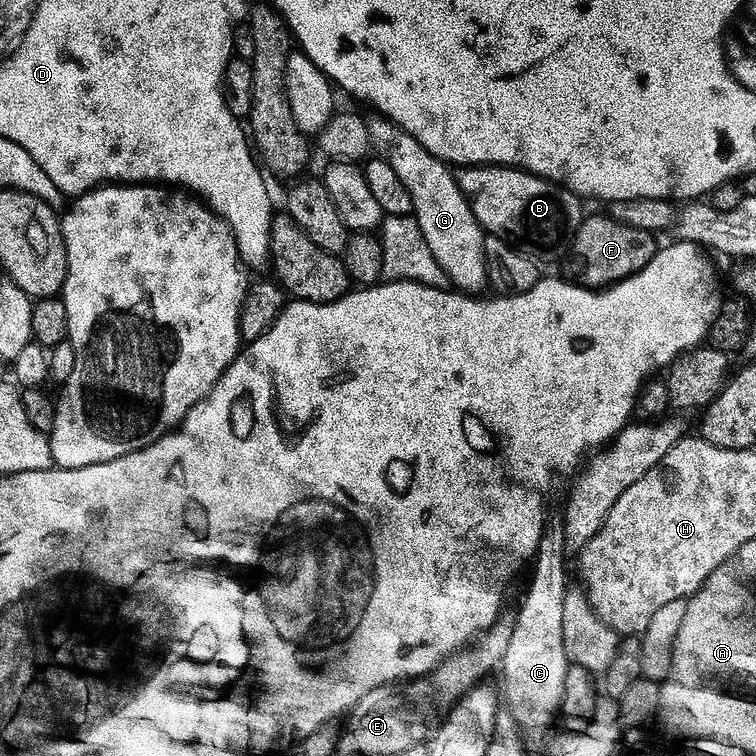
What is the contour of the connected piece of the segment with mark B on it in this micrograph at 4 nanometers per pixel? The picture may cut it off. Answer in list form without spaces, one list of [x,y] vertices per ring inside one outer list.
[[[465,168],[459,173],[458,179],[462,194],[468,199],[485,233],[499,240],[519,242],[520,251],[533,258],[556,256],[560,251],[561,255],[586,219],[585,205],[573,192],[518,168]]]

